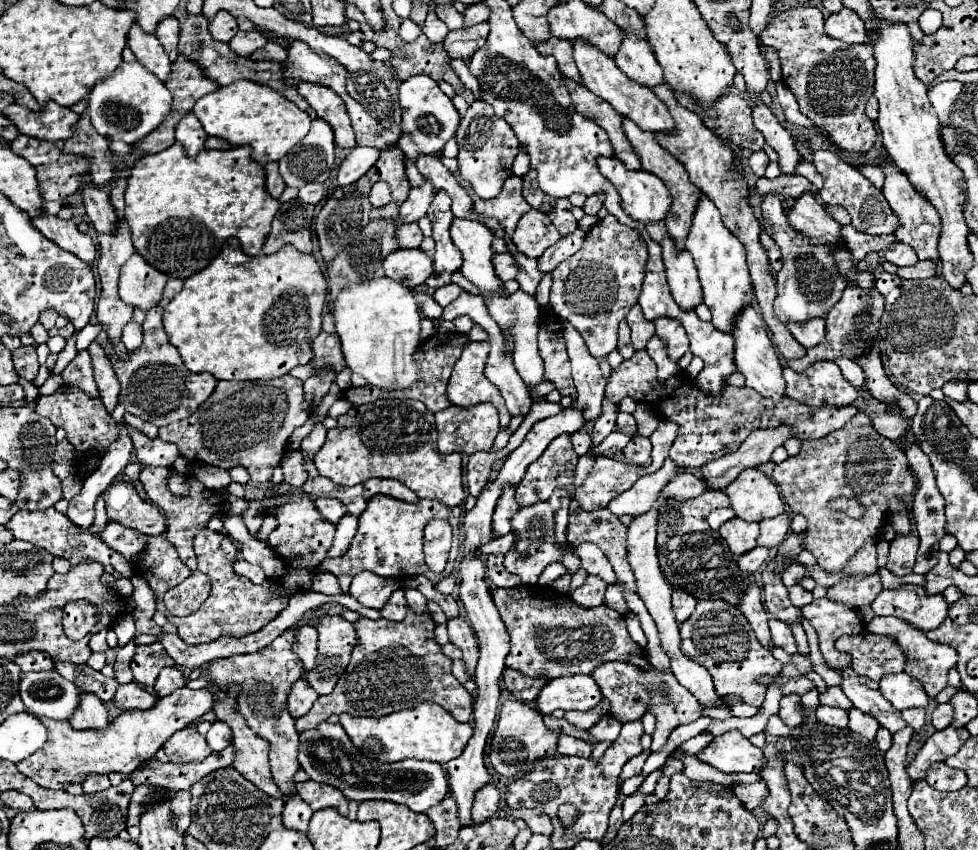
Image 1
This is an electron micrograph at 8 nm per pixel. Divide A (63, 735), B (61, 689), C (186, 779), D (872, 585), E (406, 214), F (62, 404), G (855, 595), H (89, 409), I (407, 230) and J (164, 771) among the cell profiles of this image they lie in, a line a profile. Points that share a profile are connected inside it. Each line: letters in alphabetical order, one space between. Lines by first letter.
A
B
C J
D G
E
F H
I

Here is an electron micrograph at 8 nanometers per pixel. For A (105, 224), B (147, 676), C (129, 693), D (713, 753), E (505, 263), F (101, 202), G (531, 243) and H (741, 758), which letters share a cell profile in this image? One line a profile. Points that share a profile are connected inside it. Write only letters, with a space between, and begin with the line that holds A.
A F
B
C
D H
E
G

